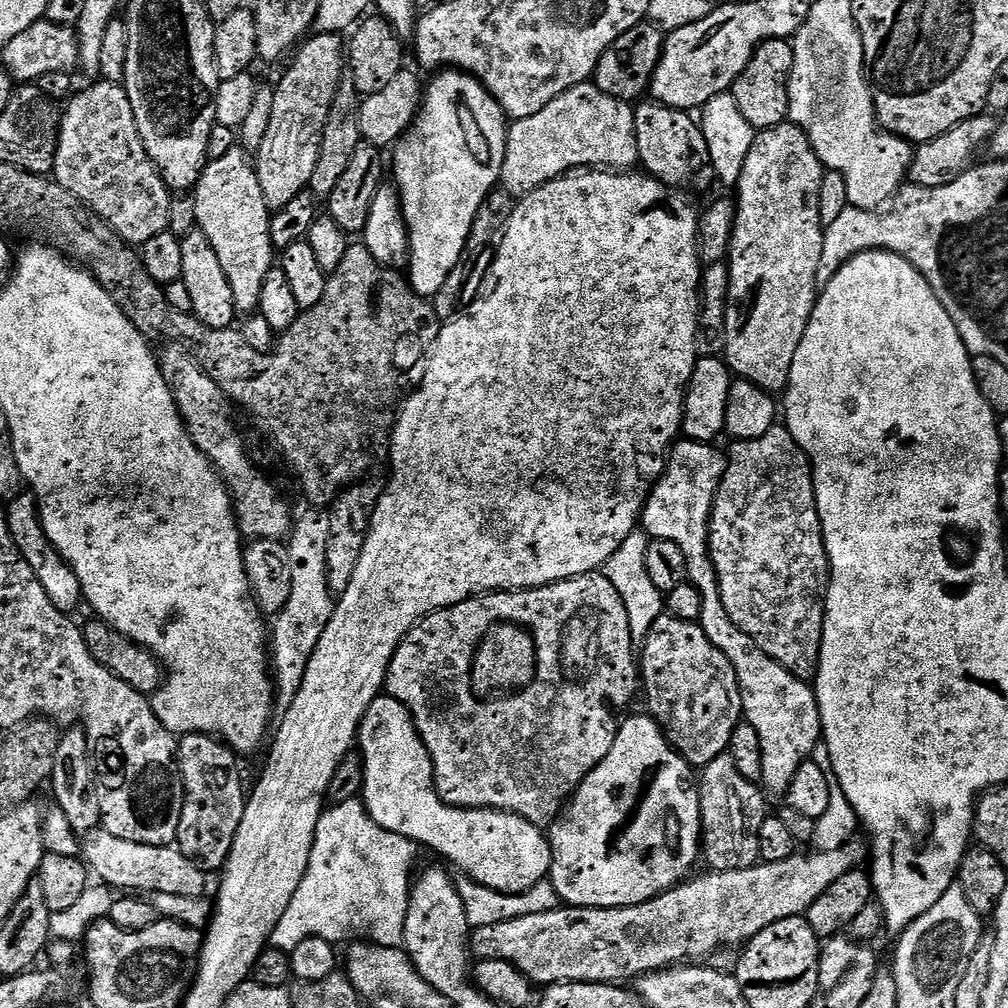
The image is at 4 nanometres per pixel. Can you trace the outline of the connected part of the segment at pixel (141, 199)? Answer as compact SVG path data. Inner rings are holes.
M99 83L78 93L59 113L51 175L73 201L89 204L125 244L142 246L169 231L170 190L138 151L123 87Z

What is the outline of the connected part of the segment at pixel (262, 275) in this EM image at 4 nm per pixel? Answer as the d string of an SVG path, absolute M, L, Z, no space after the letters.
M241 147L232 148L204 167L193 189L196 224L213 248L233 294L237 315L251 315L260 304L261 288L275 265L276 249L269 238L270 209L257 180L255 167Z

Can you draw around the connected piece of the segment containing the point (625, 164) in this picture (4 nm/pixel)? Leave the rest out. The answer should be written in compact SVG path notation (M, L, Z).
M589 82L562 94L546 110L538 110L538 114L509 127L500 179L510 195L523 198L573 170L628 170L637 160L633 105L602 94L595 83Z

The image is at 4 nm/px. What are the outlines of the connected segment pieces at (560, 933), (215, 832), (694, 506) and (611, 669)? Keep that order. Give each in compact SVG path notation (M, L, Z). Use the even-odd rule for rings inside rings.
M856 838L849 839L847 844L838 849L819 850L813 856L800 856L801 854L793 854L790 858L786 858L777 864L757 863L757 868L739 868L733 867L726 872L713 871L712 876L700 876L697 880L689 879L687 882L681 882L675 888L664 892L663 895L656 897L655 900L647 900L645 904L632 906L630 908L573 908L571 906L557 906L551 912L539 912L538 914L530 914L529 916L519 916L517 920L508 919L502 924L494 926L486 926L485 928L475 929L470 936L470 952L477 957L477 961L501 960L510 963L523 975L527 977L533 985L551 986L553 984L616 984L624 982L620 980L632 980L646 976L650 972L659 972L661 970L671 969L673 966L683 965L685 962L704 962L707 956L715 954L719 948L732 948L743 946L748 941L753 940L759 932L766 930L771 924L777 924L783 920L789 920L791 916L803 917L807 913L808 907L818 899L822 893L834 882L838 882L838 878L842 878L842 874L857 871L861 867L860 864L864 860L864 848L859 844Z
M188 734L178 744L178 772L182 777L184 805L182 818L178 822L176 844L182 855L190 862L197 864L205 873L219 873L228 861L230 850L234 846L234 834L242 826L242 814L246 803L246 788L240 785L240 776L235 772L237 753L227 744L208 734Z
M687 438L673 443L670 455L664 466L664 475L652 485L652 493L648 496L648 501L644 503L642 513L643 531L653 541L669 540L681 548L682 554L687 560L687 579L690 581L690 584L693 584L700 591L700 617L698 617L698 623L710 638L710 642L715 645L724 642L720 640L737 639L741 635L724 609L724 603L720 597L720 584L716 580L716 567L712 565L708 546L712 504L716 501L716 492L720 488L720 479L723 478L724 471L727 469L728 462L725 453L720 453L716 446L712 444L698 444L696 441Z
M591 572L586 576L579 576L574 580L564 580L558 584L551 584L546 588L532 588L522 592L493 592L485 593L483 598L473 598L464 600L461 604L456 604L453 608L443 608L440 613L433 613L420 621L415 628L409 632L408 637L396 648L394 658L390 662L390 666L394 666L394 670L388 670L388 678L386 681L387 695L392 696L399 704L402 704L402 698L406 698L412 694L420 694L422 692L422 700L426 700L426 692L430 690L444 690L446 694L450 694L450 698L454 698L454 692L462 692L464 686L460 686L460 682L464 684L464 676L468 676L471 670L472 662L475 658L475 652L478 650L483 641L484 635L487 634L488 627L492 622L500 619L508 624L518 624L524 627L526 624L532 624L532 639L535 641L536 659L541 669L548 668L548 676L537 675L535 680L517 692L511 697L508 707L501 709L501 719L506 722L506 726L502 726L502 738L494 738L492 744L488 744L486 750L478 750L478 760L466 760L462 764L458 764L458 768L452 768L450 772L442 772L436 775L434 783L436 786L436 795L444 801L445 804L453 808L494 808L502 812L515 812L516 815L522 817L523 820L529 820L531 824L537 826L551 825L552 821L560 815L562 809L569 803L570 797L581 782L592 773L602 762L602 758L606 758L606 754L610 754L610 746L614 746L614 738L619 732L620 708L624 708L632 700L632 695L638 692L638 656L634 651L632 653L632 642L634 642L633 630L629 624L628 612L623 604L618 590L611 585L611 582L603 574ZM416 682L424 682L424 686L414 686Z

